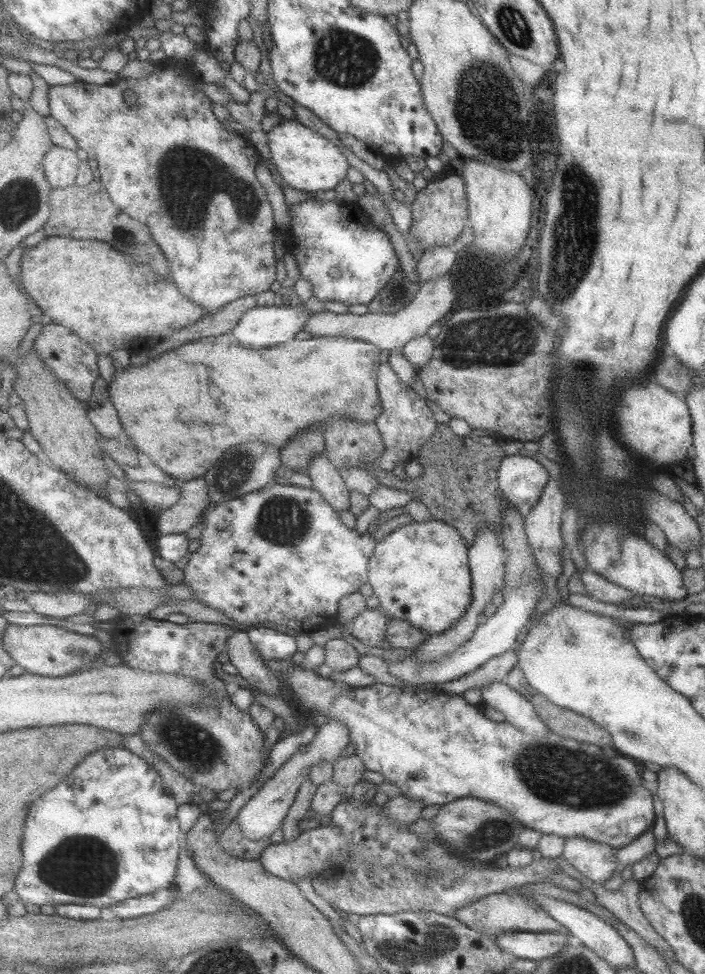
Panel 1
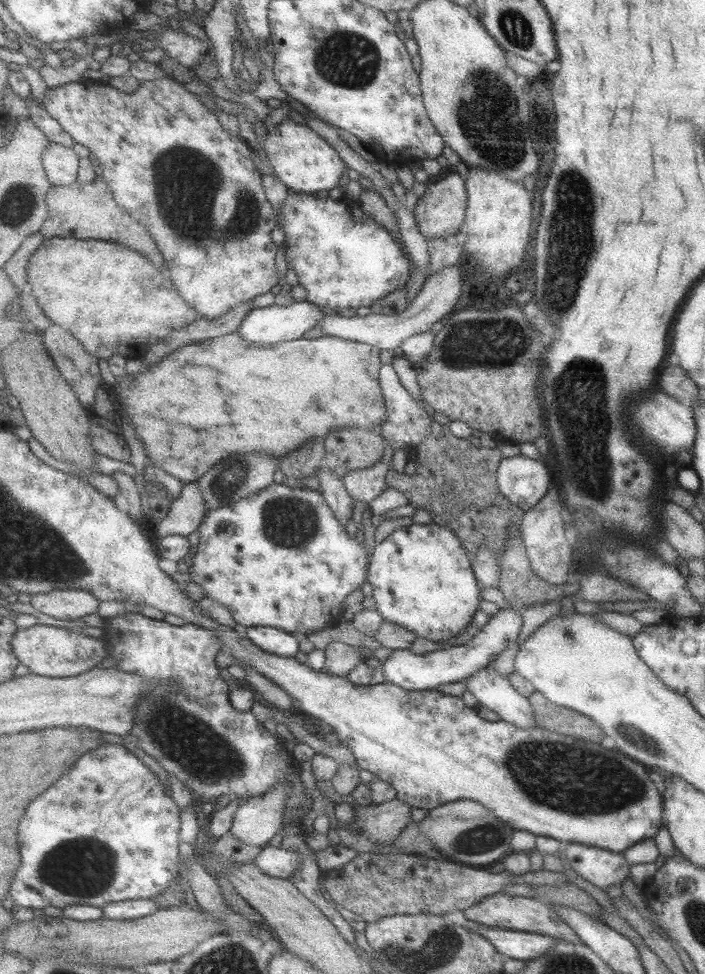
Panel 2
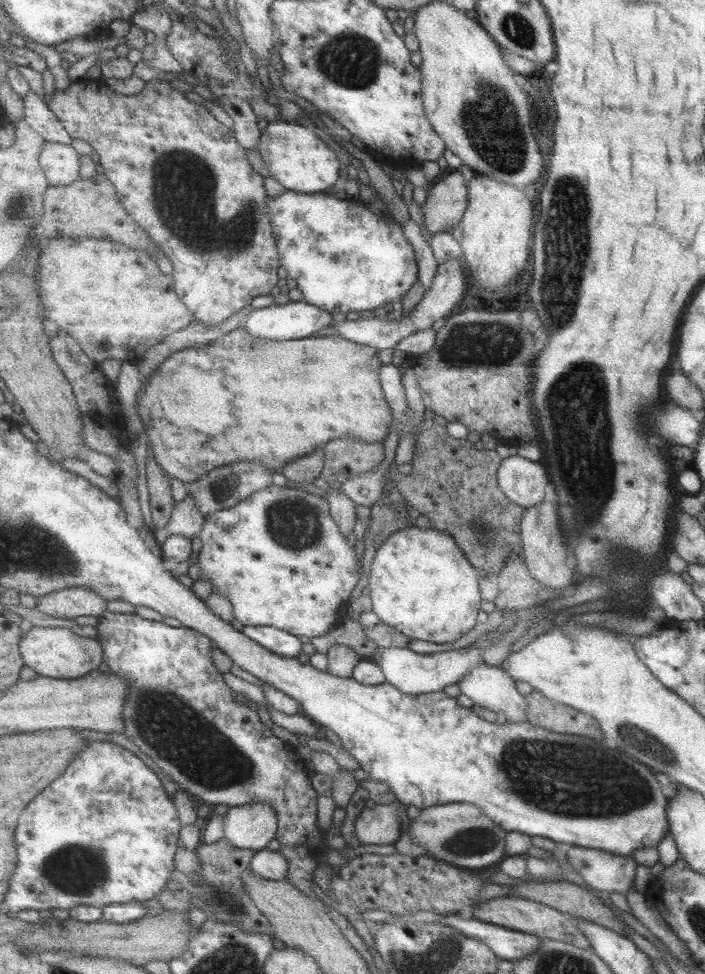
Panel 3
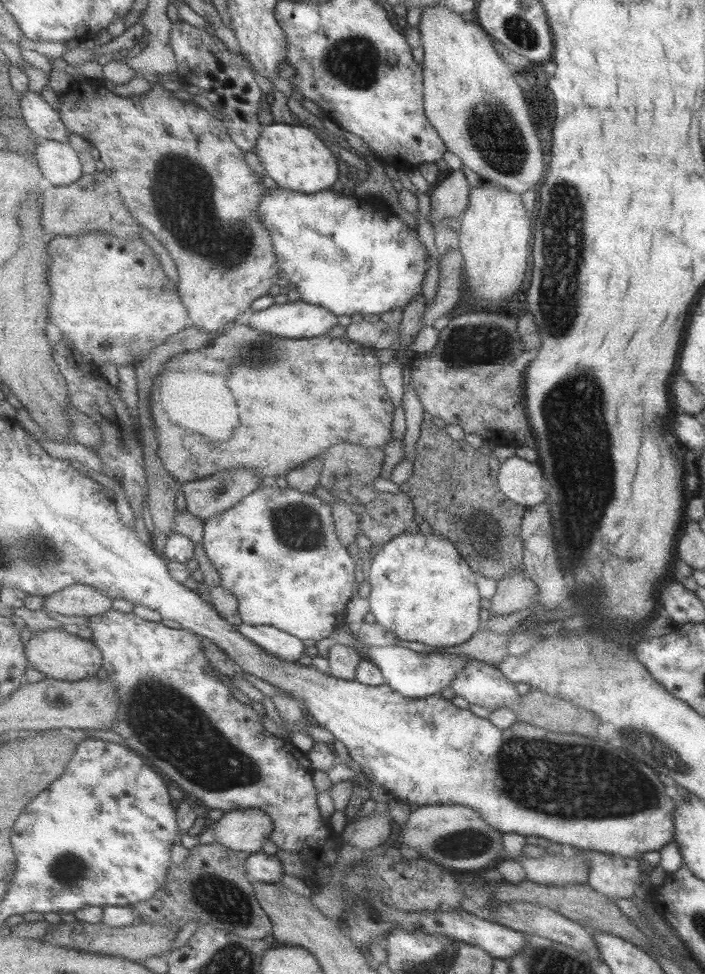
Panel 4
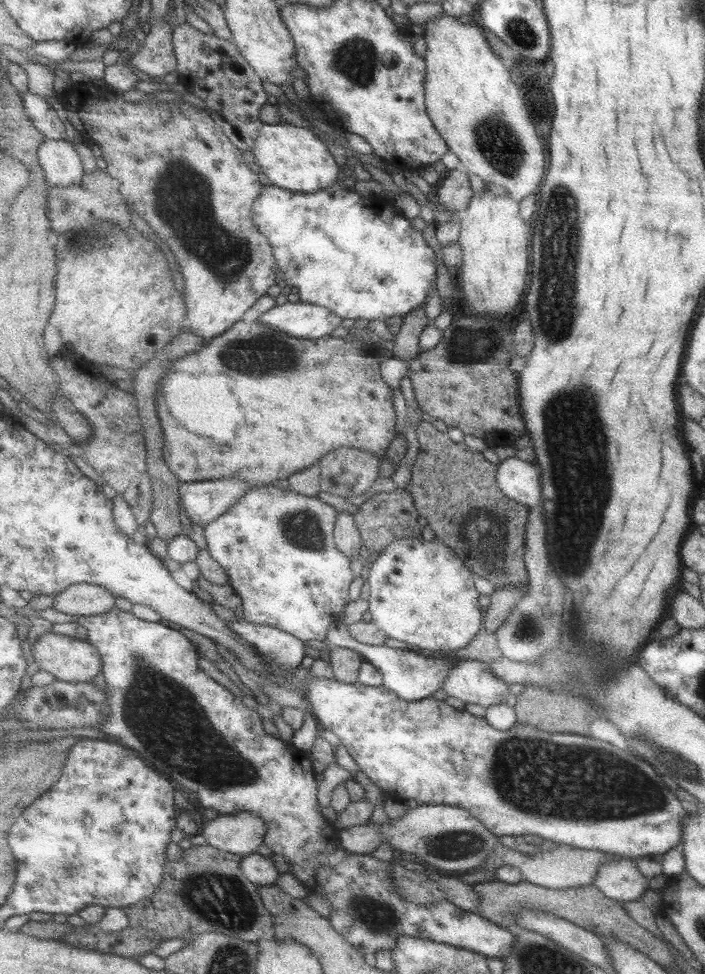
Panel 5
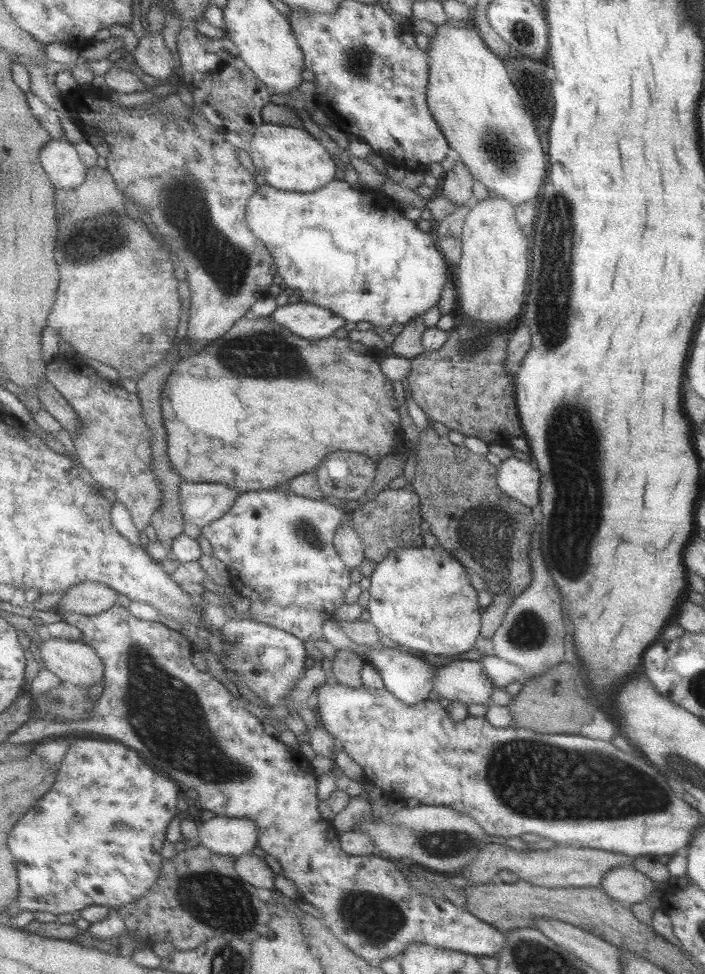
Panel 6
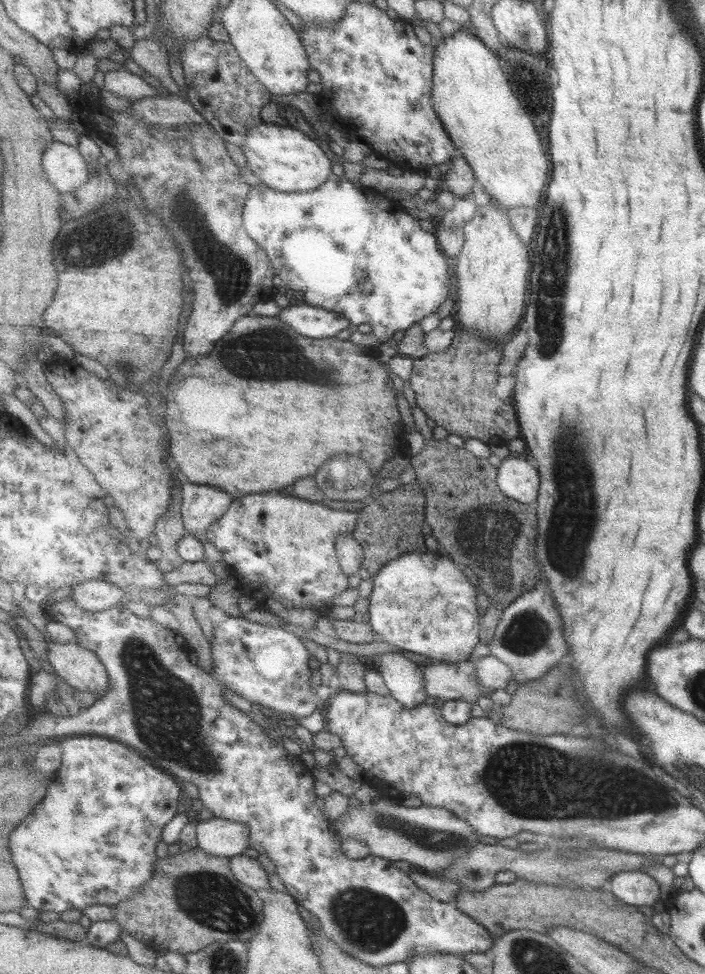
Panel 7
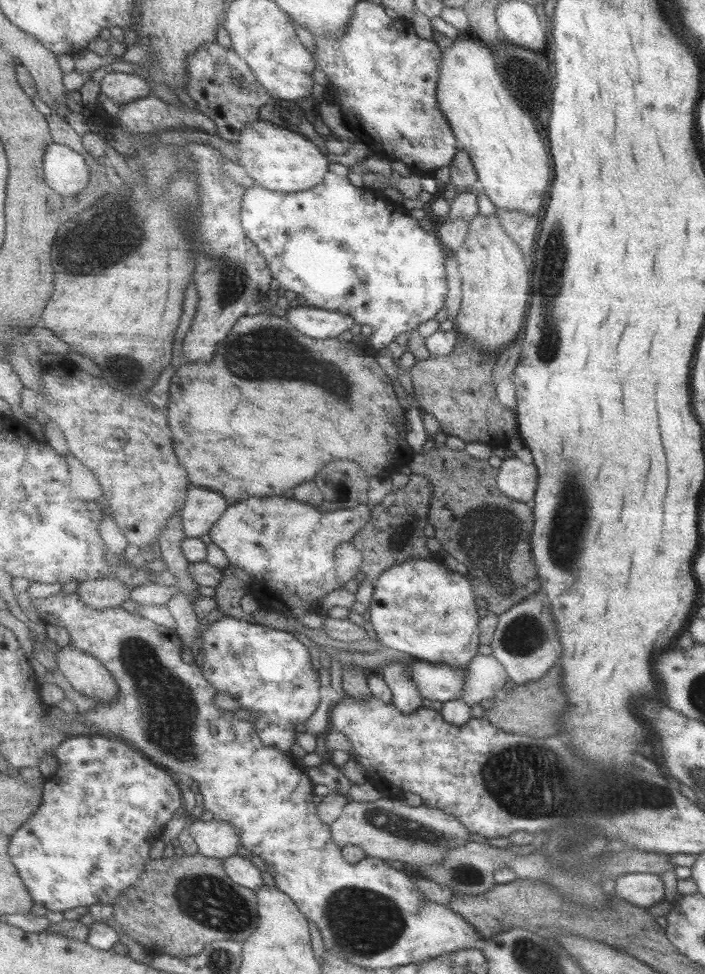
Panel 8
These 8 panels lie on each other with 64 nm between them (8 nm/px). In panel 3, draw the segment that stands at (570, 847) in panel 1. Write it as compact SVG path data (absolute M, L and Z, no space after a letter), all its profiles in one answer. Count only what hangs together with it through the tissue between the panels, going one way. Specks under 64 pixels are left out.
M572 845L567 858L584 882L599 893L627 895L628 890L634 889L633 877L637 864L629 855Z

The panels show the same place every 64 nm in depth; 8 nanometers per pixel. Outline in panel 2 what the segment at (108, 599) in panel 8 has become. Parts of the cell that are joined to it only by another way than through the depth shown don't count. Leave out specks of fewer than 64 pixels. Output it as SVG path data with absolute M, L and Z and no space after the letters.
M58 590L37 593L30 597L30 604L43 614L67 620L74 625L74 619L96 613L101 599L86 590Z

